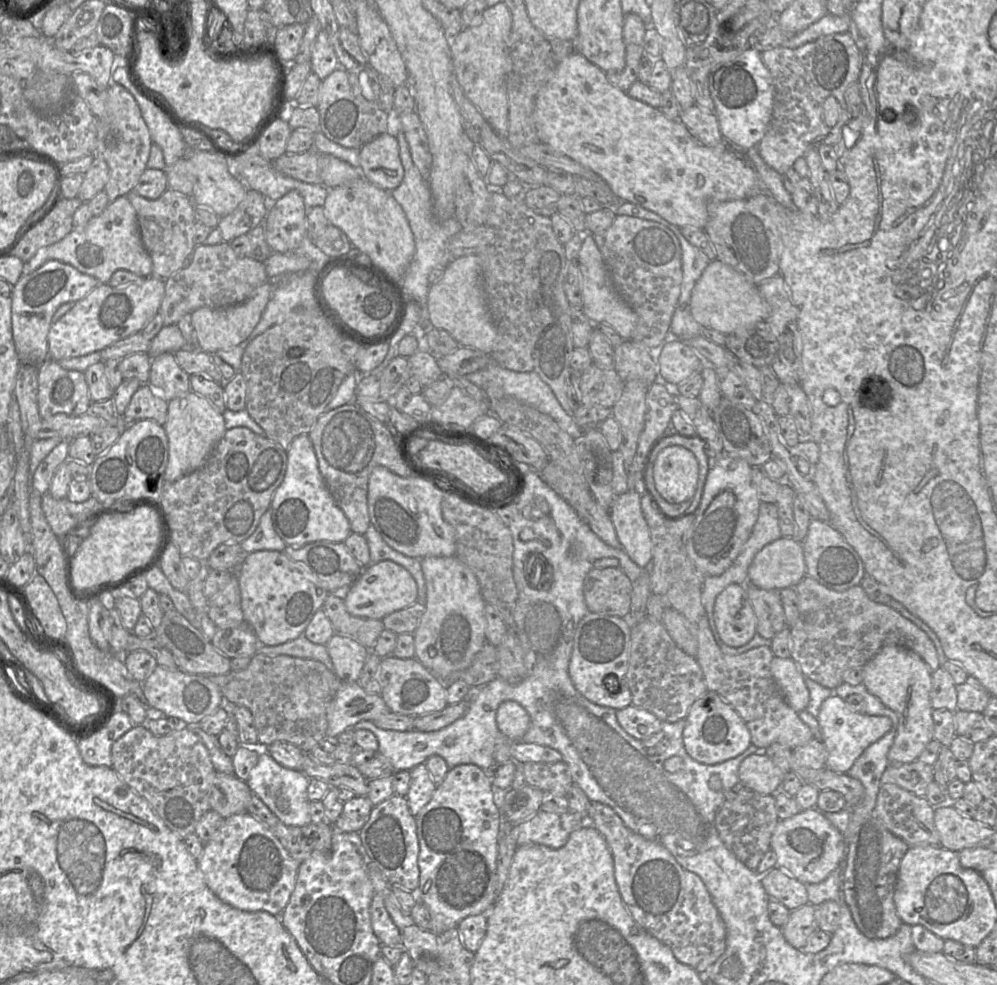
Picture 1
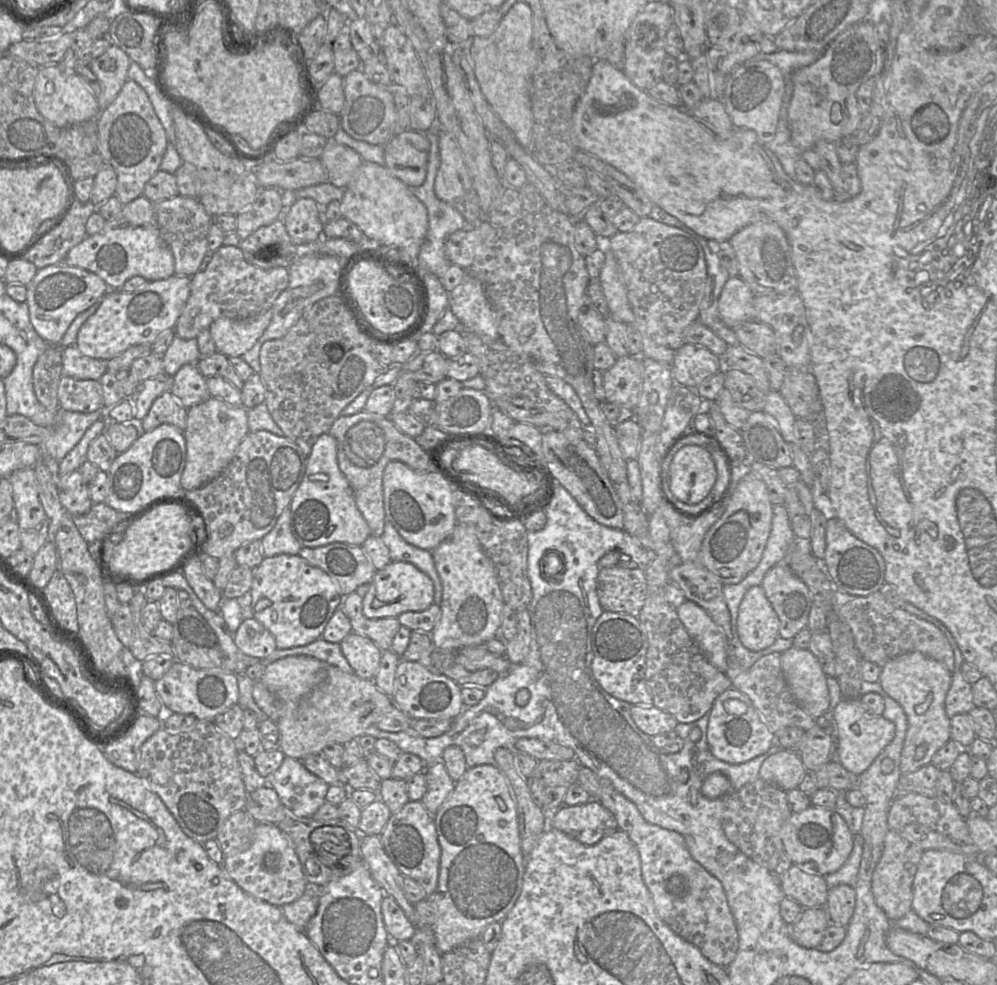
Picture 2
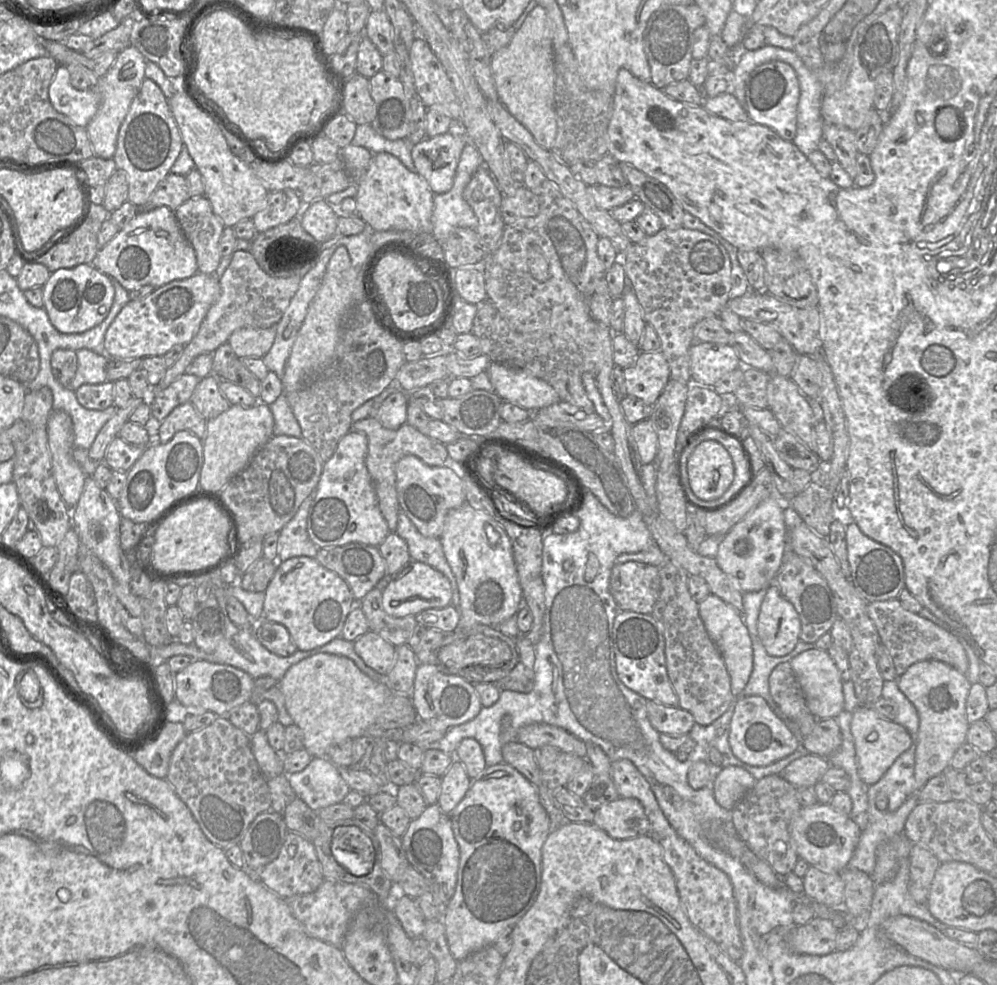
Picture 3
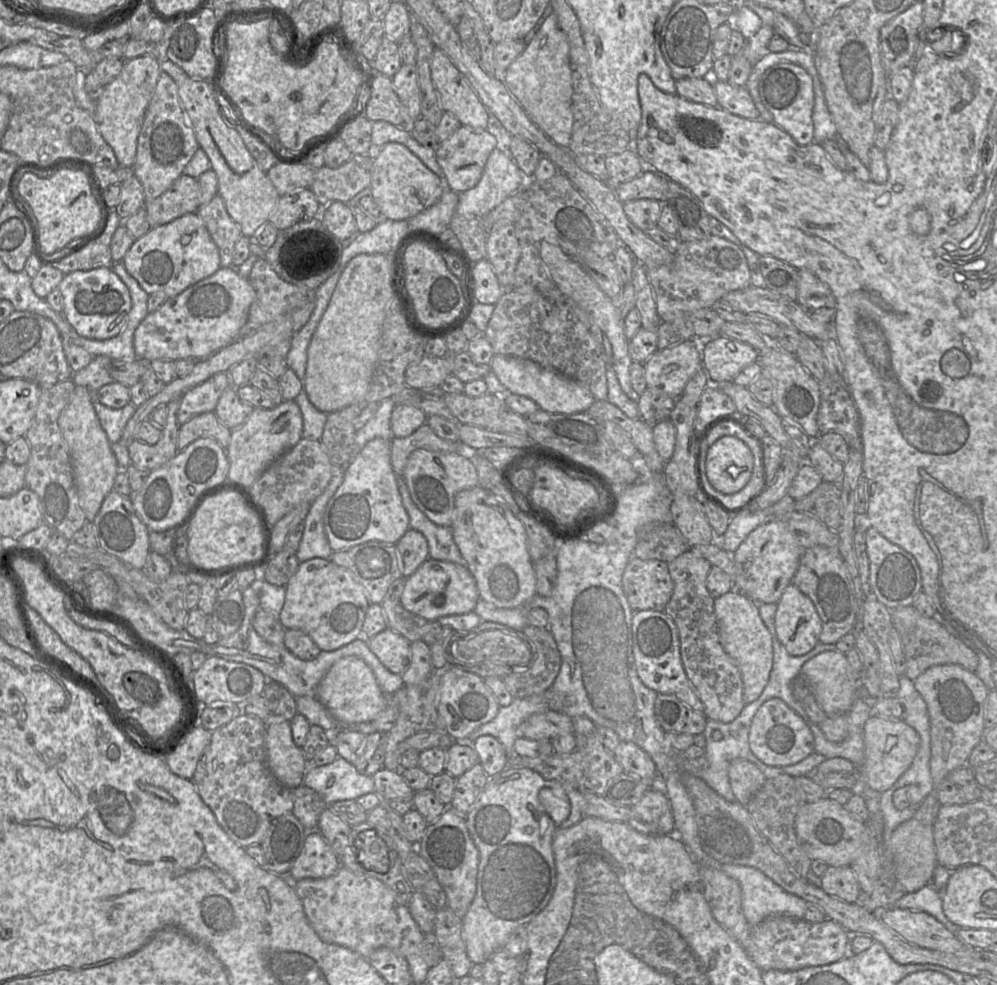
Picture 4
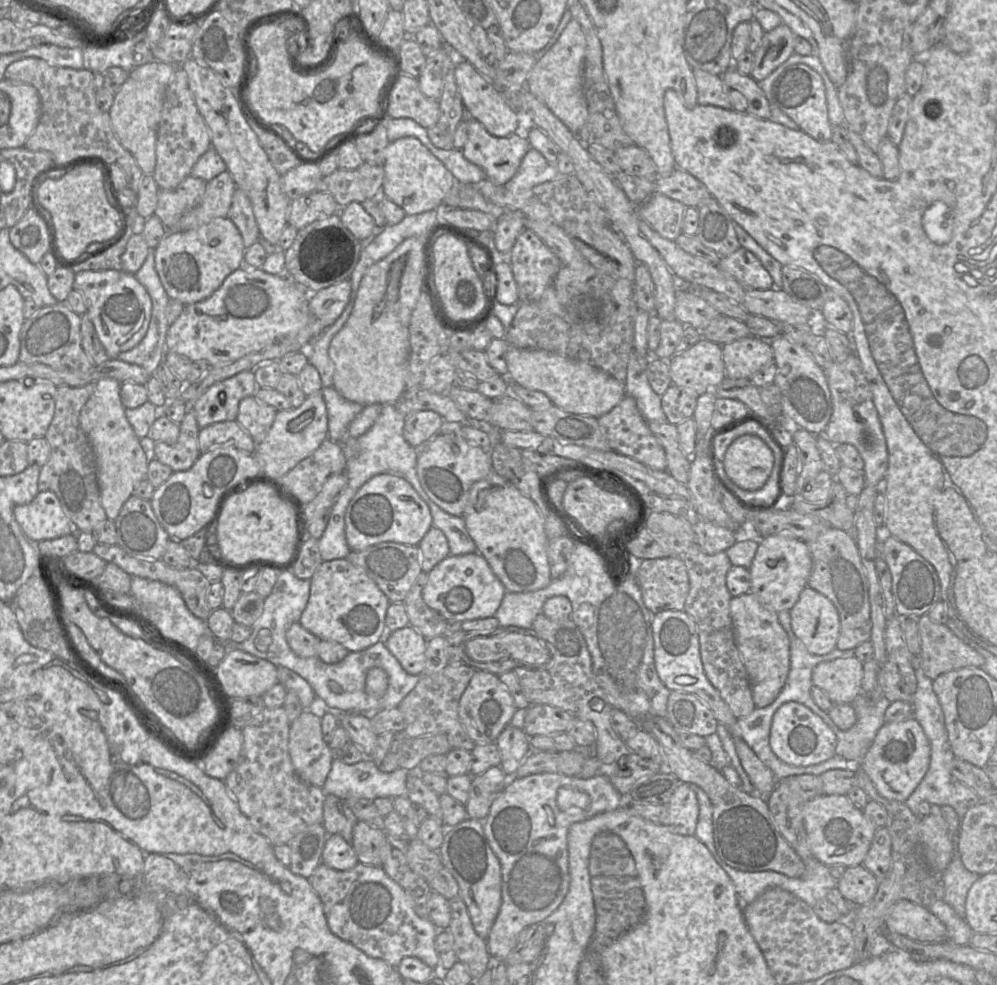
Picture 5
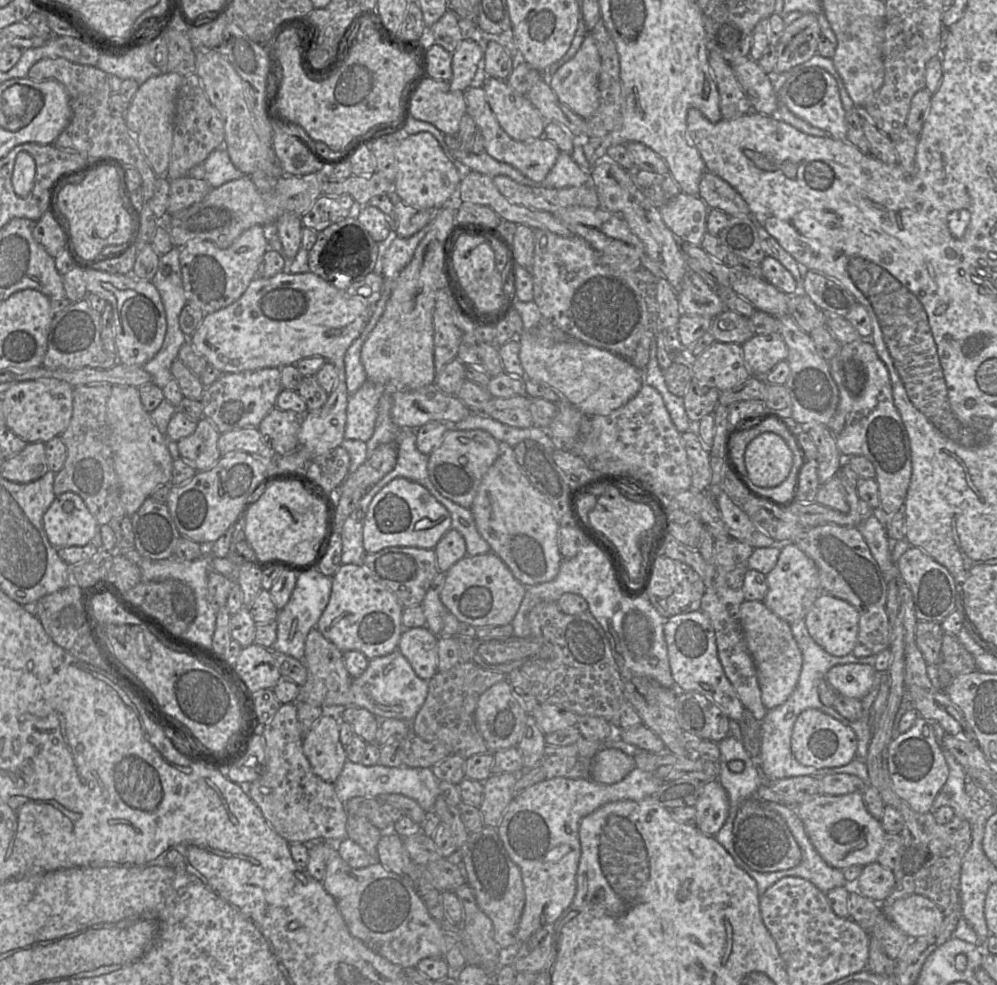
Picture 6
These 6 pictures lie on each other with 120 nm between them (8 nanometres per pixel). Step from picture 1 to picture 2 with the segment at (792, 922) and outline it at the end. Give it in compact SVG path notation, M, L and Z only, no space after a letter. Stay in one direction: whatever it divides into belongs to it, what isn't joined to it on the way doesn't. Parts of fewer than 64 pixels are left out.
M804 908L797 921L790 925L790 936L801 947L817 949L830 924L824 908Z

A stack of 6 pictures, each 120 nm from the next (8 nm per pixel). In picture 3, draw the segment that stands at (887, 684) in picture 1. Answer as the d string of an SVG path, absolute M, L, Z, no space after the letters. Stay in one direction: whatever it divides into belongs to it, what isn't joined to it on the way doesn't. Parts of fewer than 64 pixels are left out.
M922 660L912 664L896 678L899 689L915 706L919 730L915 749L914 777L916 791L932 777L949 767L957 749L966 743L969 721L966 715L967 696L971 682L966 675L938 660Z

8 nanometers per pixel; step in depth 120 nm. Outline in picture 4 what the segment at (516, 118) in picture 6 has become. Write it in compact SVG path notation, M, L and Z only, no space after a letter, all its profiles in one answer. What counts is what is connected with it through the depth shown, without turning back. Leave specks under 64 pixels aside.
M437 47L429 66L442 110L453 114L461 125L486 130L490 114L468 78Z

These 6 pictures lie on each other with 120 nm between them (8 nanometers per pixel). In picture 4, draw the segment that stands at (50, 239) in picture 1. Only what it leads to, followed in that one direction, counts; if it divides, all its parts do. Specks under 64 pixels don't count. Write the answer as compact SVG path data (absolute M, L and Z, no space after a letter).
M110 209L108 221L101 233L78 238L70 242L63 250L52 257L64 257L55 261L52 267L65 275L75 271L87 271L96 268L112 268L115 261L111 255L111 238L119 226L120 218L114 209Z

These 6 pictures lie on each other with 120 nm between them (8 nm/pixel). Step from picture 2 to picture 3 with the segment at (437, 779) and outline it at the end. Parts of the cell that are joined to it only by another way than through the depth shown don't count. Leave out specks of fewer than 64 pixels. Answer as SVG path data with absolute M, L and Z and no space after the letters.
M455 760L441 777L441 793L437 805L446 814L459 804L469 790L473 780L468 776L463 764Z

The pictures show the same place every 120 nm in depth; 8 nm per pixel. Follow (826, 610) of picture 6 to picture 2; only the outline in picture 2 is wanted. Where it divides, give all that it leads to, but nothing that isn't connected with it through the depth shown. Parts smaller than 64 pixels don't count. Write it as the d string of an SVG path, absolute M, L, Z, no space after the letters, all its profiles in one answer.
M761 586L745 593L736 626L741 643L751 651L766 649L779 637L779 618Z

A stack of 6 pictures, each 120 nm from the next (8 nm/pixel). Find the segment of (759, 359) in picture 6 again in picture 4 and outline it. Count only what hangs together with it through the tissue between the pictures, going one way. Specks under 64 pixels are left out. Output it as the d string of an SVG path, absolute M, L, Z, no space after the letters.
M717 336L702 344L701 362L711 383L732 382L759 357L757 350L734 338Z

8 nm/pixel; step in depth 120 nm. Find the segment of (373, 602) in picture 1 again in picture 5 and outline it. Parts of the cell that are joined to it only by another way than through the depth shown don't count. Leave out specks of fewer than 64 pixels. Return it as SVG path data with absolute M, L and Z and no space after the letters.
M478 552L462 556L448 556L428 572L428 581L423 588L425 603L447 621L494 617L503 597L507 593L504 585L494 574L487 560Z

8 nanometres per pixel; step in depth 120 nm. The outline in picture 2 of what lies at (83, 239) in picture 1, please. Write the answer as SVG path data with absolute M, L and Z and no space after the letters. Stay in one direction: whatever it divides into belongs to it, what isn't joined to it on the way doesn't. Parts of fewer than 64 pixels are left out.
M144 196L123 205L119 215L108 220L104 228L97 234L88 235L80 244L72 248L62 264L79 267L97 274L110 289L122 290L124 283L131 277L140 276L147 281L167 279L175 275L175 260L171 249L160 236L154 203Z

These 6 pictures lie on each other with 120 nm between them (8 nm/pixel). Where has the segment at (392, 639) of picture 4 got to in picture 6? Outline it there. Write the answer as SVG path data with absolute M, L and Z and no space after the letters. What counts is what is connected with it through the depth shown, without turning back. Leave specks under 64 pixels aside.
M426 626L406 629L400 638L397 650L409 661L415 673L422 679L430 680L438 673L438 641Z

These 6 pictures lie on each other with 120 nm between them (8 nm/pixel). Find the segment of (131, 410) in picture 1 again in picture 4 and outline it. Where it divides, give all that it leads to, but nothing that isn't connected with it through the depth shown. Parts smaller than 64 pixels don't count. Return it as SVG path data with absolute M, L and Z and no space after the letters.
M214 412L191 414L179 429L180 449L199 439L213 439L227 446L231 437L231 428L222 423Z

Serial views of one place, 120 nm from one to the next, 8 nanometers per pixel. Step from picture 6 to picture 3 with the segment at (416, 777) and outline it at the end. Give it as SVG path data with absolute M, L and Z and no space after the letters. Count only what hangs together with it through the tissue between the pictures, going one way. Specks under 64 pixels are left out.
M327 757L313 758L309 765L302 771L282 775L286 775L285 777L289 781L297 798L315 811L323 807L341 803L351 791L346 781L340 775L339 767Z

